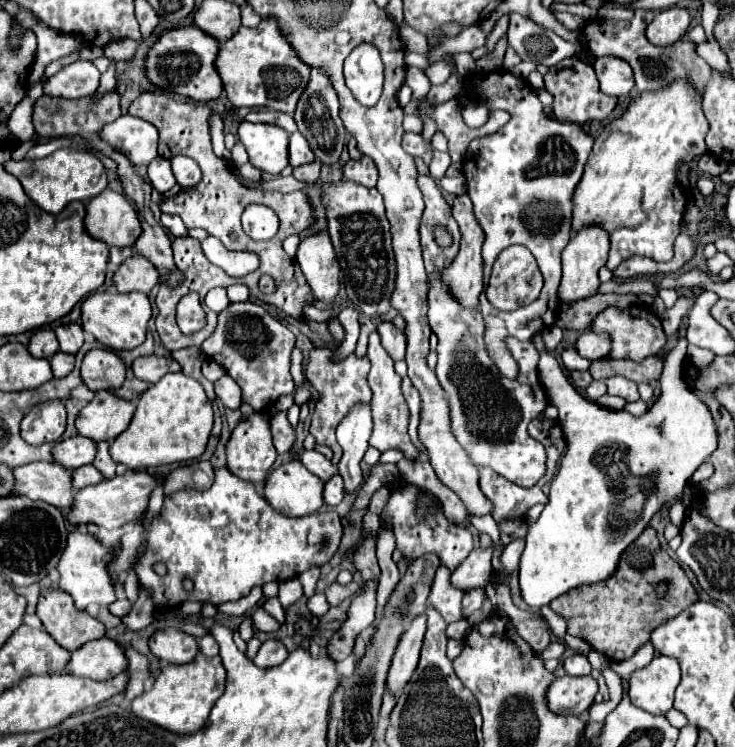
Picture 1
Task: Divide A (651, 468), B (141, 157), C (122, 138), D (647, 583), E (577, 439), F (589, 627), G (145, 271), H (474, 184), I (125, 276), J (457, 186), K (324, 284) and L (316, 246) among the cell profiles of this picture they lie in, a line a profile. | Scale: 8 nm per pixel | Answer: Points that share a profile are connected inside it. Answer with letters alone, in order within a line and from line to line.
A E
B C
D F
G I
H
J
K L

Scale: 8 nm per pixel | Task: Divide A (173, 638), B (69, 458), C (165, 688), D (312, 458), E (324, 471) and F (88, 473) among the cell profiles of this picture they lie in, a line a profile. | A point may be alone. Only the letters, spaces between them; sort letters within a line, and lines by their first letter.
A
B
C
D E
F

